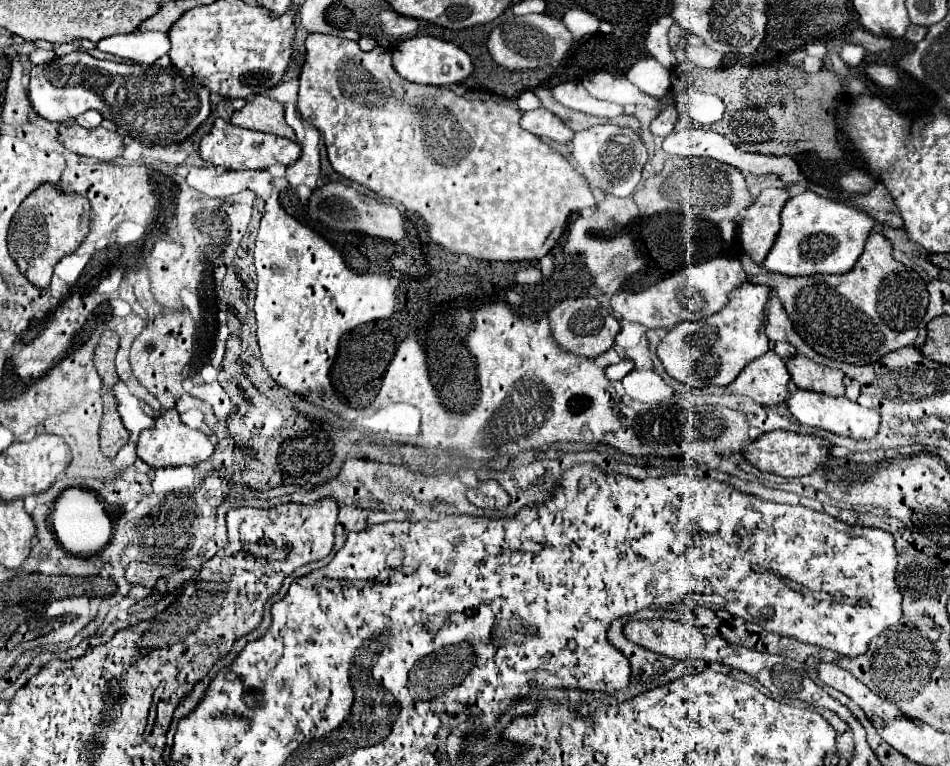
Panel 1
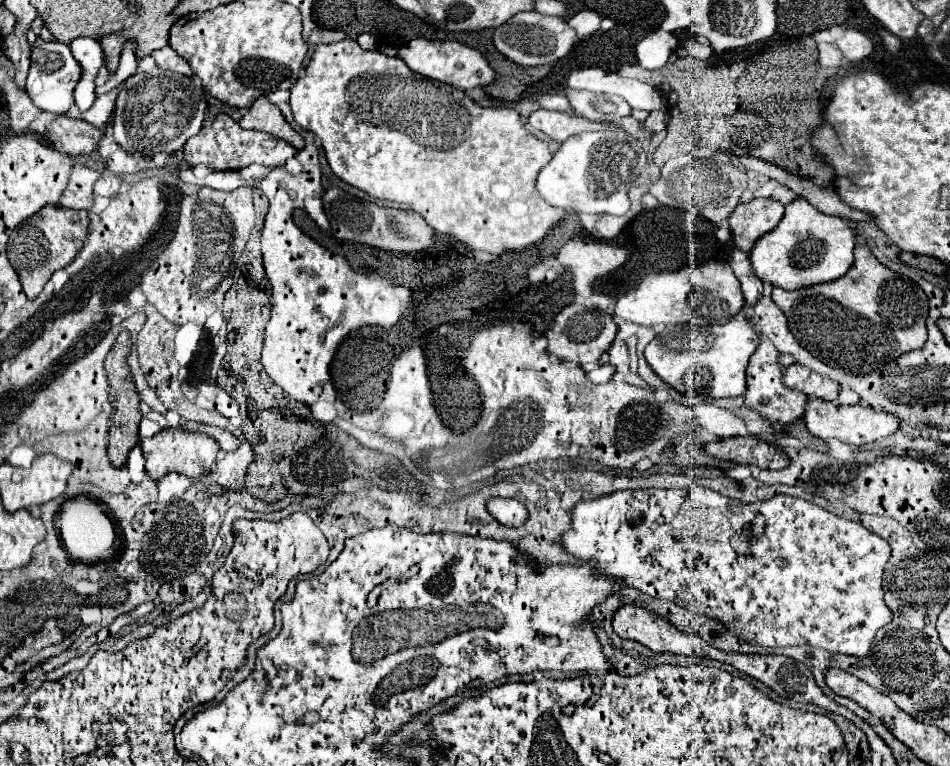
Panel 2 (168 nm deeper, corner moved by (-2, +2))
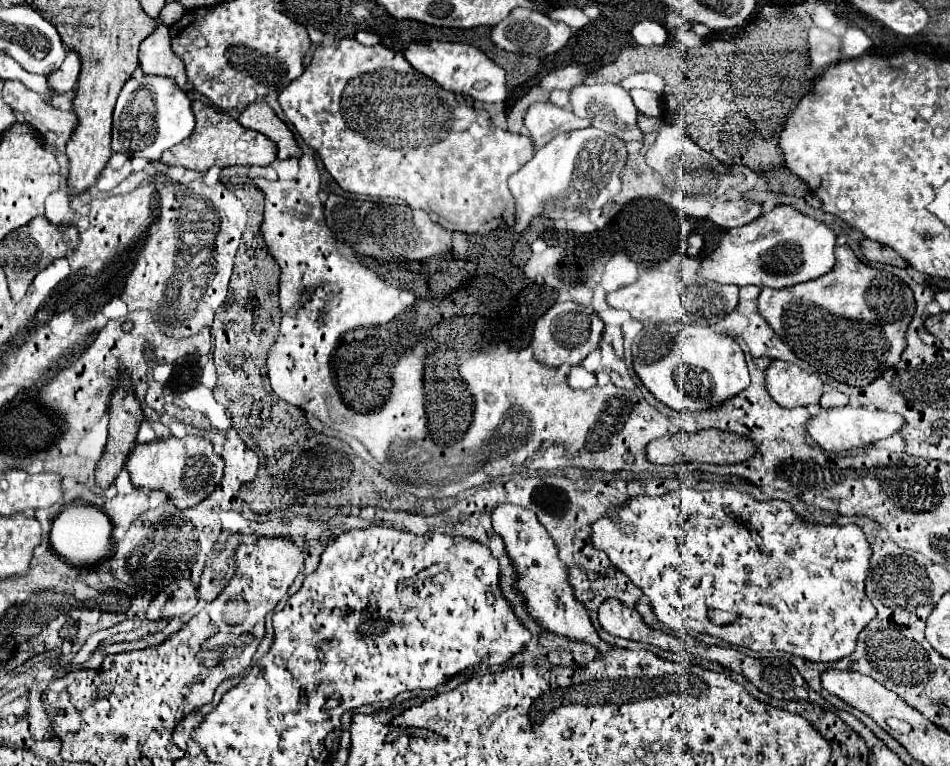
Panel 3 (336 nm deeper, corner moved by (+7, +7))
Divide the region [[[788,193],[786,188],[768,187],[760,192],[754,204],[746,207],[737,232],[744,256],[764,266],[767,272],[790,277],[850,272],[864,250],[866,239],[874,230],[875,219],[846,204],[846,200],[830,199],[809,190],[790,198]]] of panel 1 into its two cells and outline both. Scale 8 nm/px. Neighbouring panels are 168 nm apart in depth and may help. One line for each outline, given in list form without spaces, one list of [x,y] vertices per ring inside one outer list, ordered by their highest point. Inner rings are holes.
[[[766,188],[754,204],[746,207],[746,214],[738,224],[737,236],[744,256],[755,264],[763,264],[781,227],[781,213],[789,200],[786,188]]]
[[[806,190],[802,194],[790,197],[783,206],[780,231],[778,231],[775,242],[761,266],[764,266],[767,272],[790,277],[845,274],[856,265],[856,261],[864,250],[866,239],[874,230],[874,224],[876,224],[874,218],[869,216],[868,213],[866,214],[846,204],[846,200],[830,199]]]

